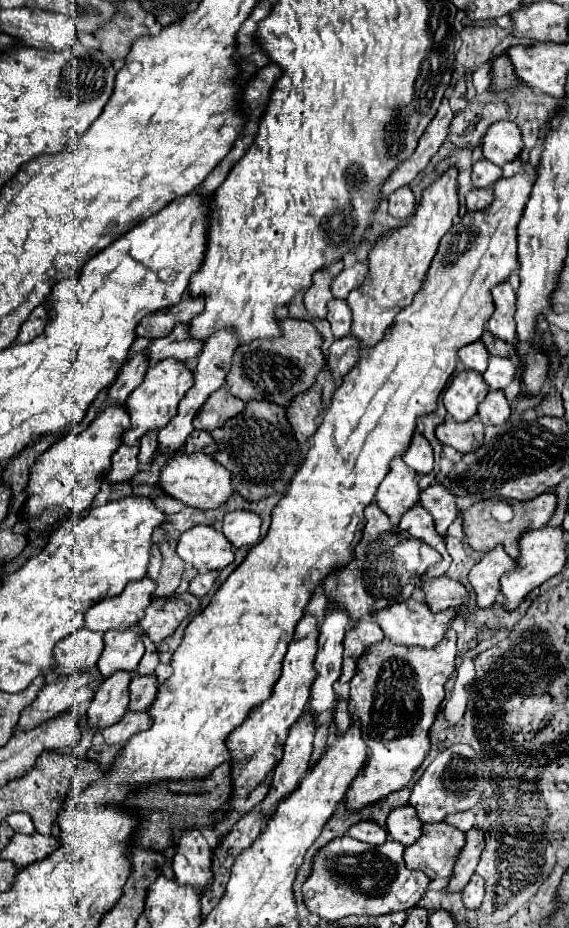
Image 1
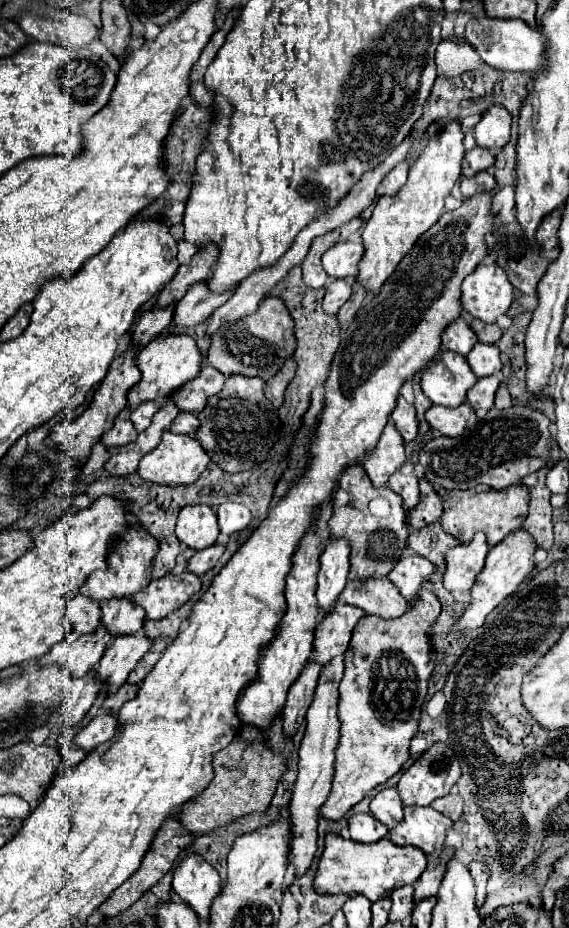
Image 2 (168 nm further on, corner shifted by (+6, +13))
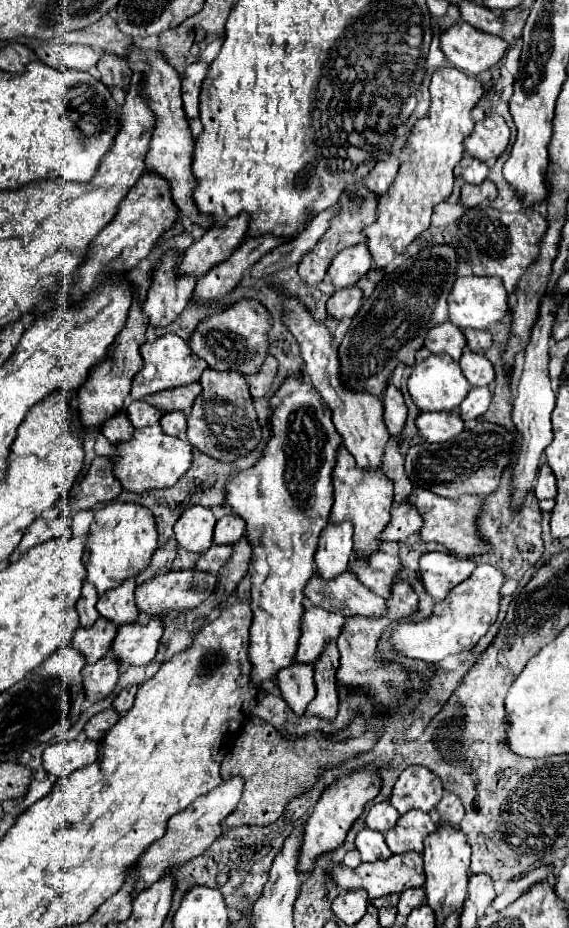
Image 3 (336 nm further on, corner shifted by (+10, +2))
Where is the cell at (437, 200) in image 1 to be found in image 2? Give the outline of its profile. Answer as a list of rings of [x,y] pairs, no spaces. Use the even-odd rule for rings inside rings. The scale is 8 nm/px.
[[[459,120],[447,124],[437,136],[431,136],[427,140],[421,156],[409,168],[409,180],[405,182],[405,186],[399,188],[399,192],[395,192],[393,196],[379,196],[371,218],[363,228],[365,256],[359,264],[357,276],[357,280],[369,290],[369,294],[379,292],[387,276],[395,272],[399,260],[413,248],[415,240],[439,220],[443,212],[443,200],[445,196],[449,196],[451,188],[461,176],[461,160],[465,154],[463,138],[465,130],[461,128]]]

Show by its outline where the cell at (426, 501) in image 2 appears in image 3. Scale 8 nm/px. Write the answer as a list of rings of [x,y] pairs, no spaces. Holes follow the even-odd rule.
[[[401,503],[391,509],[391,523],[383,531],[383,541],[403,541],[413,533],[419,533],[423,527],[423,517],[415,511],[415,505]]]

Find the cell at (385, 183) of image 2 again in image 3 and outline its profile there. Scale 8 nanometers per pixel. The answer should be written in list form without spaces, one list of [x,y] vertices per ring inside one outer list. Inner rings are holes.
[[[389,155],[387,159],[379,161],[373,171],[367,177],[367,187],[371,189],[371,193],[375,193],[377,197],[381,197],[383,193],[387,193],[387,189],[391,187],[391,183],[395,181],[395,175],[399,173],[399,159],[395,155]]]

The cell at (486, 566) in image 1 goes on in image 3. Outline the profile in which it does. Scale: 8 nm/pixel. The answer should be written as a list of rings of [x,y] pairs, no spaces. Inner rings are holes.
[[[425,553],[419,561],[419,571],[427,593],[435,601],[443,601],[451,587],[463,583],[475,569],[475,561],[455,553]]]

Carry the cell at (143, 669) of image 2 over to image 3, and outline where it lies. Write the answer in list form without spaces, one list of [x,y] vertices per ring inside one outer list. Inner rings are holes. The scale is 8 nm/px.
[[[129,685],[129,687],[125,687],[125,689],[115,697],[113,707],[115,707],[119,713],[129,711],[131,705],[133,705],[133,701],[135,701],[135,693],[137,693],[137,685]]]

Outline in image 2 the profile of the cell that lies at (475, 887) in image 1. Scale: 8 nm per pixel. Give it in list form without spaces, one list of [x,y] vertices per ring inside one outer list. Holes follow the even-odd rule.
[[[471,862],[469,864],[469,872],[475,880],[475,886],[477,886],[477,894],[481,896],[485,892],[485,884],[489,880],[489,868],[483,864],[483,862]]]

